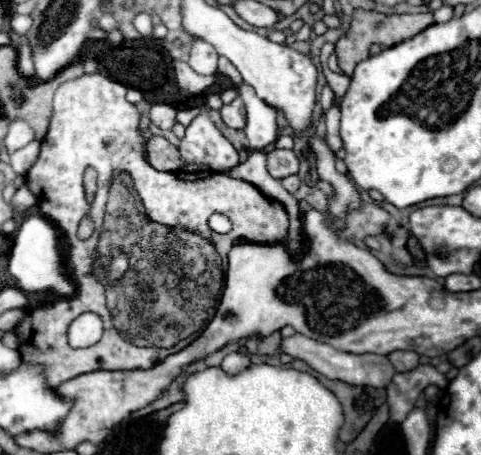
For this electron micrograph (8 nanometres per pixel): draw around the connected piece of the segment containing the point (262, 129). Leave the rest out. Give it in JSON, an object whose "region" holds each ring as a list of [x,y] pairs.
{"region":[[[249,84],[239,86],[239,96],[247,108],[245,134],[251,148],[265,148],[277,140],[277,110],[263,102]]]}

